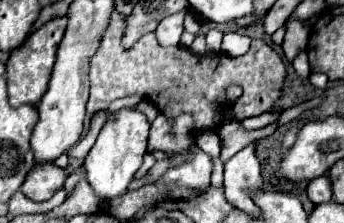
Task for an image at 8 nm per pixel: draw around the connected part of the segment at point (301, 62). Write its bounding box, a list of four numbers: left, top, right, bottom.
[292,52,310,80]

